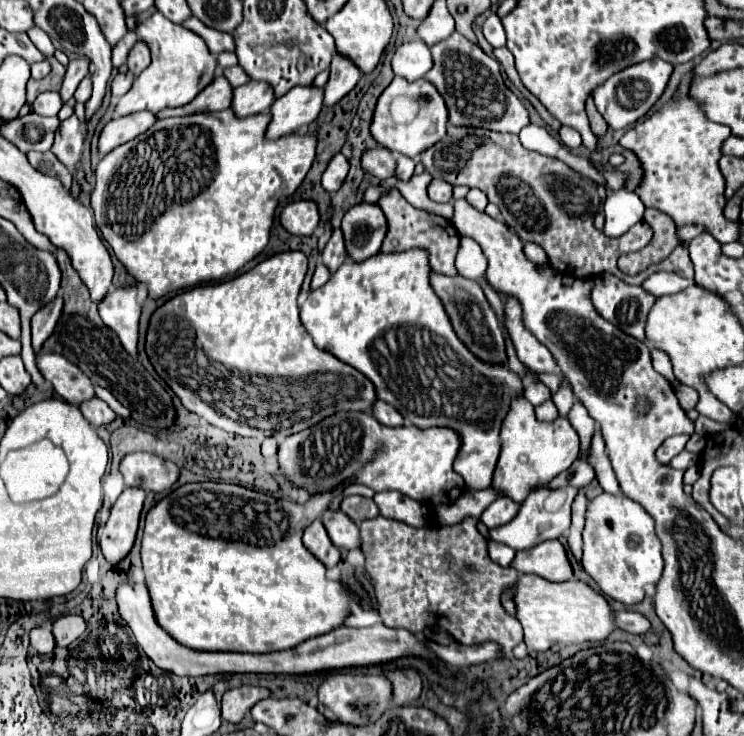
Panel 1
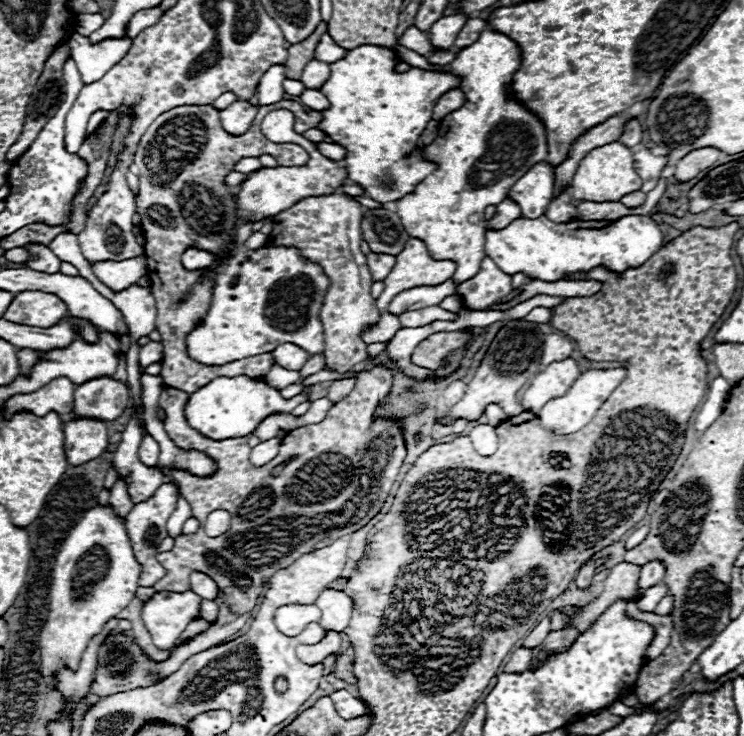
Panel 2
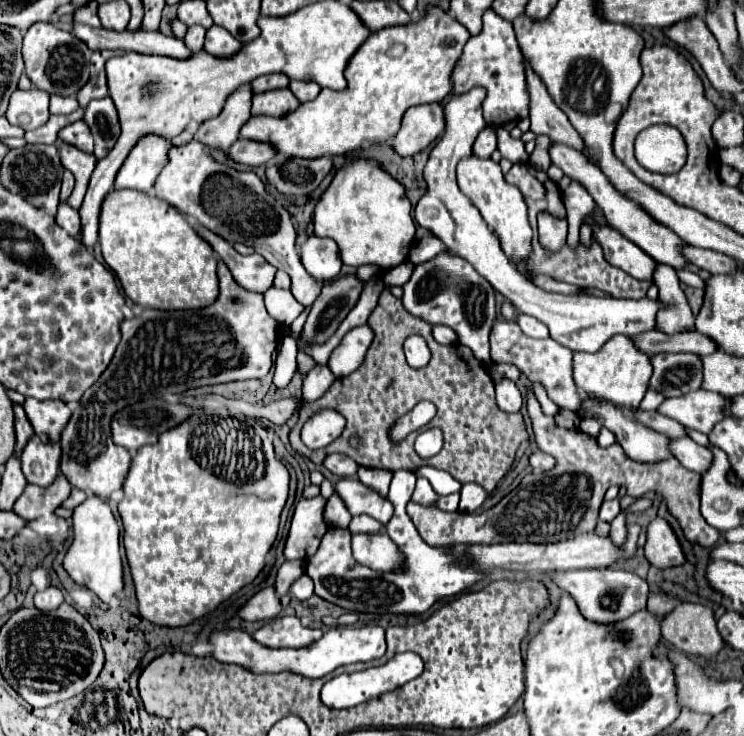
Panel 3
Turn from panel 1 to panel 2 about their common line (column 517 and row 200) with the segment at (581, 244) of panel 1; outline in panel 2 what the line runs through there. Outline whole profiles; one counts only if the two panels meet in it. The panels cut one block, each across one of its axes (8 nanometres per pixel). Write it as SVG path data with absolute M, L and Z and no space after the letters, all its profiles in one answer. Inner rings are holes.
M280 100L270 106L260 106L260 114L242 136L230 136L220 126L220 112L208 106L182 106L170 112L164 112L150 124L144 132L138 150L136 150L136 170L138 170L138 194L136 194L136 214L140 216L140 226L144 232L144 248L150 266L150 286L158 306L156 328L162 334L162 378L166 386L192 394L194 390L206 386L210 380L220 376L262 378L272 368L270 354L258 354L244 360L236 360L220 366L204 366L188 358L186 354L186 336L196 326L200 318L206 316L210 306L210 290L214 278L198 284L200 272L188 272L182 268L180 256L186 246L198 246L206 250L222 250L228 240L222 240L230 234L236 222L236 202L224 186L224 176L234 170L234 164L246 156L260 154L278 154L280 166L302 166L310 160L308 152L296 144L274 144L266 140L260 132L260 122L270 110L288 108L298 116L300 132L316 126L320 122L320 112L310 110L310 114L296 100ZM188 290L192 296L184 304L176 304Z

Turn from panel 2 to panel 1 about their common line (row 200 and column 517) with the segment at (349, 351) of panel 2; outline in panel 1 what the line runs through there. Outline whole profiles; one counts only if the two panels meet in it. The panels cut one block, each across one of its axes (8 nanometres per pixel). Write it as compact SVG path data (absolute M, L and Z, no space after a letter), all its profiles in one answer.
M500 294L504 300L504 328L514 344L518 360L534 372L556 372L556 360L522 322L522 306L514 296Z

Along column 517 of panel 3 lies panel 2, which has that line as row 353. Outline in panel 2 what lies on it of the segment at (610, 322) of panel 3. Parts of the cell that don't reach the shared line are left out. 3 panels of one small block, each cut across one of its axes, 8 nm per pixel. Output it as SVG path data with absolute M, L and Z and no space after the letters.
M290 342L288 344L280 344L270 354L272 354L274 362L282 364L282 368L288 368L288 370L300 370L306 364L306 360L310 358L308 352L304 352L302 348L294 346Z

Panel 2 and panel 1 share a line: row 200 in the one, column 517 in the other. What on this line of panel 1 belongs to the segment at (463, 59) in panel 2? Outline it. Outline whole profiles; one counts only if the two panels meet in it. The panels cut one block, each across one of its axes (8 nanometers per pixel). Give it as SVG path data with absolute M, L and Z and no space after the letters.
M518 396L510 402L510 410L500 428L500 460L496 466L492 488L502 490L504 496L524 502L524 498L536 488L550 482L556 474L568 470L578 456L578 438L566 418L556 418L552 422L540 422L534 416L534 406Z

